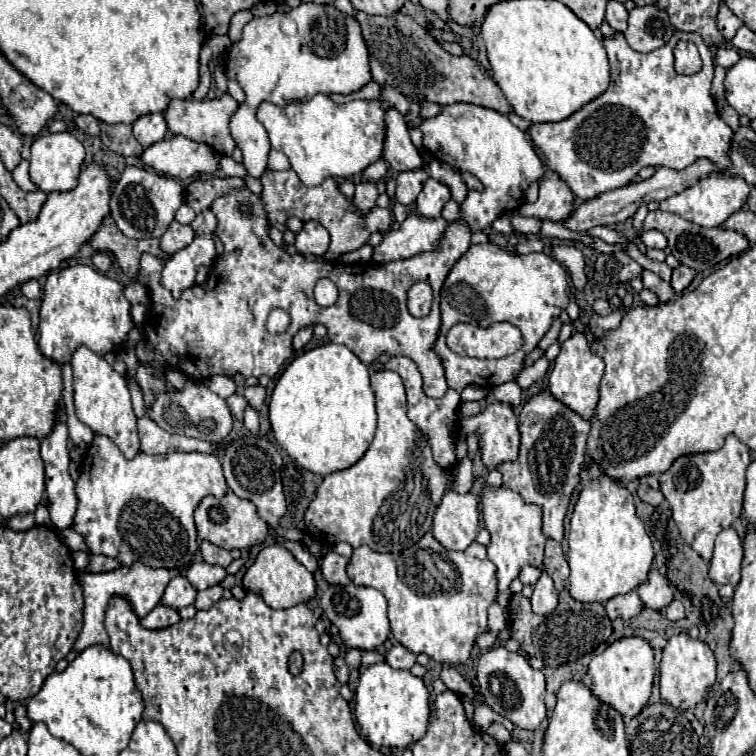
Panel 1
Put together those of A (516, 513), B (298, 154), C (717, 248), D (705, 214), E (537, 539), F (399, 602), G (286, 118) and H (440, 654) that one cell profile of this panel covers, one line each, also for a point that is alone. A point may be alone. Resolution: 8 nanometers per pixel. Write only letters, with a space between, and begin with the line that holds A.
A E
B G
C
D
F H

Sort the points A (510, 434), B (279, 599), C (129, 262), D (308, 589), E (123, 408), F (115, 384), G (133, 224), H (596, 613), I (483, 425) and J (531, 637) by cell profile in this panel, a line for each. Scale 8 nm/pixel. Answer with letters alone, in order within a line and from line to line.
A I
B D
C
E F
G
H J

